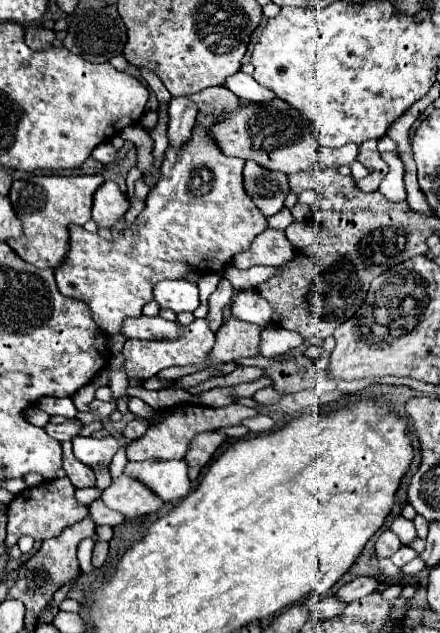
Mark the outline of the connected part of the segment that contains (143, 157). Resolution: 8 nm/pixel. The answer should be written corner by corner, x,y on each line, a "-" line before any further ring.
134,124
134,126
128,126
126,130
122,130
120,136
122,136
122,140
134,142
134,146
138,150
138,166
140,166
140,170
150,172
152,170
152,160
154,160
152,158
152,144
154,142
152,142
150,134
142,126

